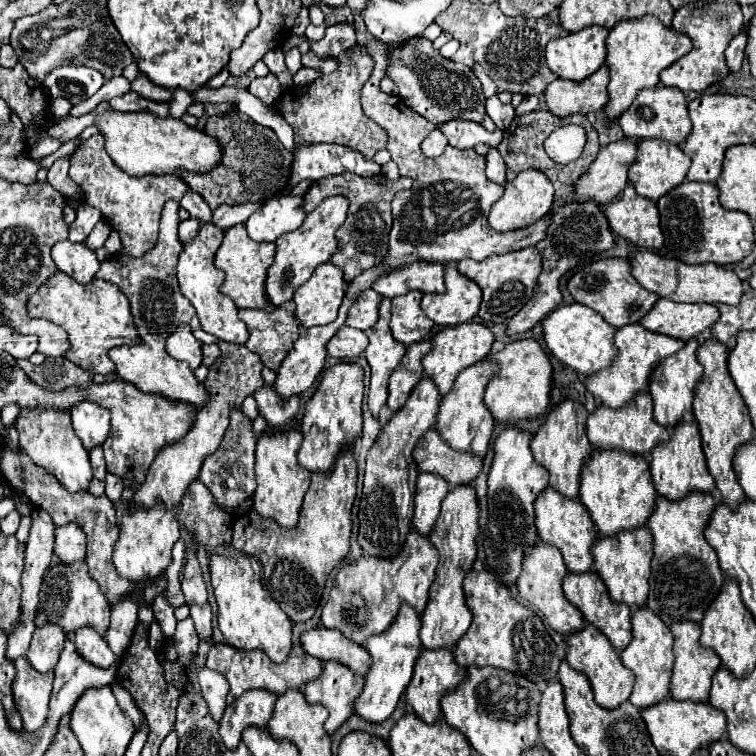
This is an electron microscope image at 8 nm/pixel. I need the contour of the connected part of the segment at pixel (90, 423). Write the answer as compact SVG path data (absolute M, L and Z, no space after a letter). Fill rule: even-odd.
M83 400L71 408L73 430L77 432L77 436L81 438L87 450L105 442L111 428L109 420L111 420L111 412L105 406L93 404L89 400Z

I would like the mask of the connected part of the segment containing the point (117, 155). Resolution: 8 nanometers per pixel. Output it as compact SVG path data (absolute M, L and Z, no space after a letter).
M105 112L95 122L105 136L105 148L113 162L127 174L207 174L221 164L223 146L217 138L187 126L179 118L159 118L151 112Z

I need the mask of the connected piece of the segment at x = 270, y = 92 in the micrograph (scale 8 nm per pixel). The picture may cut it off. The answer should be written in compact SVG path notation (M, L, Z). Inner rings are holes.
M269 74L265 78L255 78L249 88L255 92L255 96L263 102L263 104L273 104L273 100L277 96L281 96L281 84L275 78L275 74Z

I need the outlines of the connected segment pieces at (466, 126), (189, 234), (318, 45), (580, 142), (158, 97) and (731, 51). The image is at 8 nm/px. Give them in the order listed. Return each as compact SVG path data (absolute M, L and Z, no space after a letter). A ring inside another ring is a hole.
M451 120L449 124L439 126L443 134L447 136L449 144L455 148L473 148L479 142L499 146L501 142L501 132L487 132L481 124L469 122L469 120Z
M193 218L183 220L183 222L179 224L179 240L181 240L183 244L191 244L191 242L195 240L197 232L199 232L199 224L197 224L197 220L193 220Z
M335 24L329 26L325 30L325 36L317 42L309 42L311 50L317 56L341 56L345 54L347 48L357 44L357 36L355 36L355 26L353 24Z
M575 124L557 128L545 140L545 152L557 164L569 164L577 160L583 152L583 146L585 146L585 130Z
M145 74L137 76L137 80L133 80L131 90L137 92L139 96L147 98L147 100L155 100L155 102L169 102L173 98L173 92L167 88L161 88L153 82L149 82L149 78Z
M743 26L741 32L729 42L725 56L729 60L729 70L739 72L743 66L743 60L747 56L747 26Z

